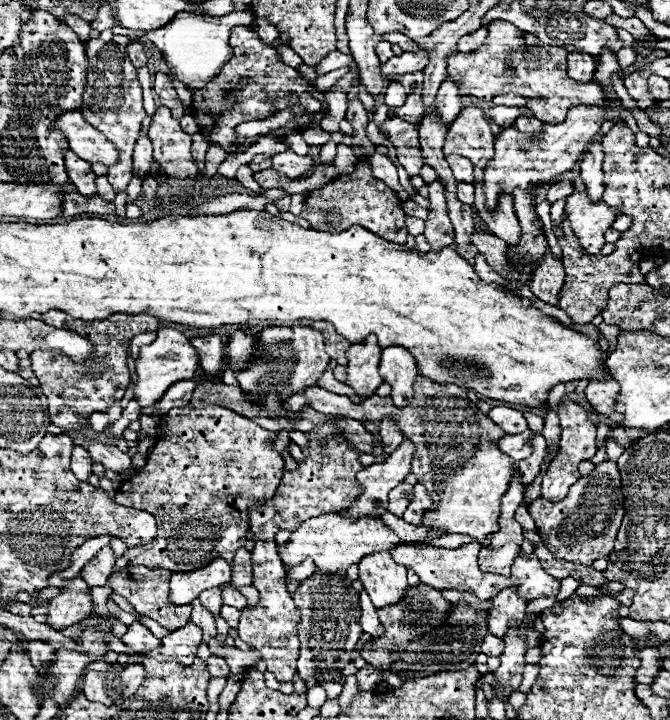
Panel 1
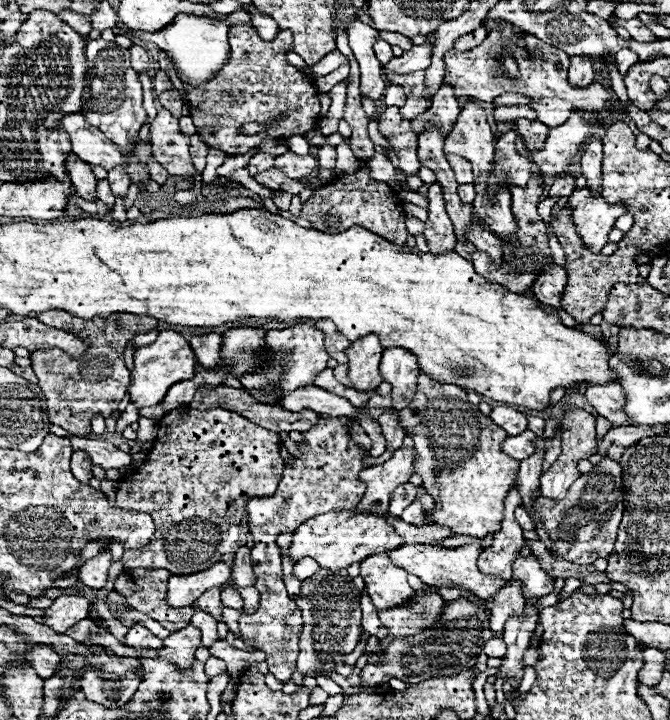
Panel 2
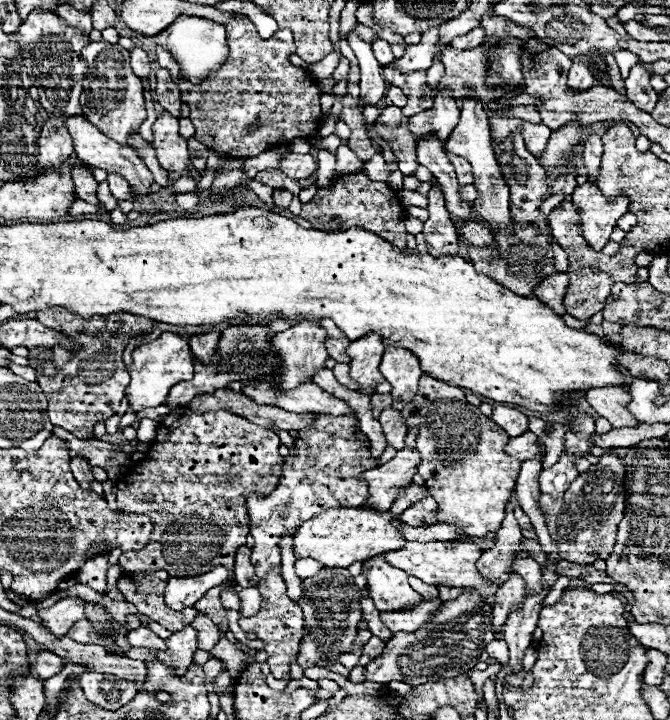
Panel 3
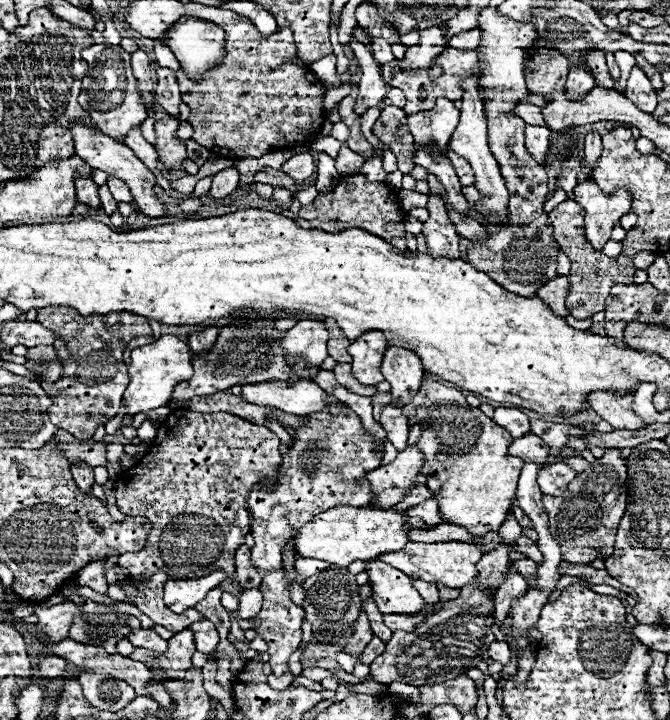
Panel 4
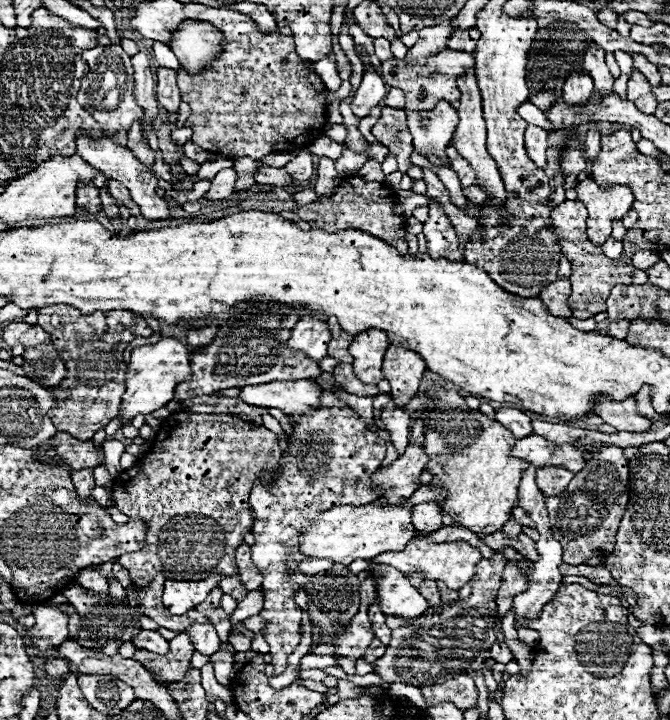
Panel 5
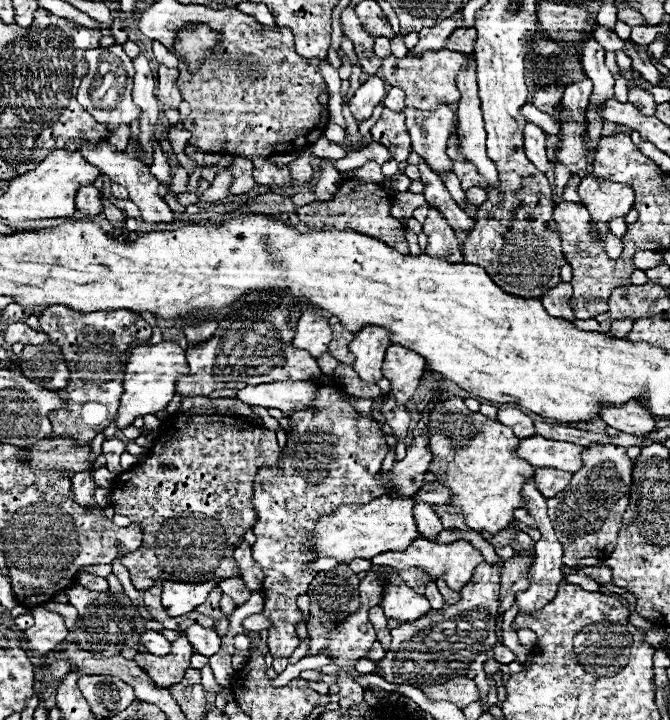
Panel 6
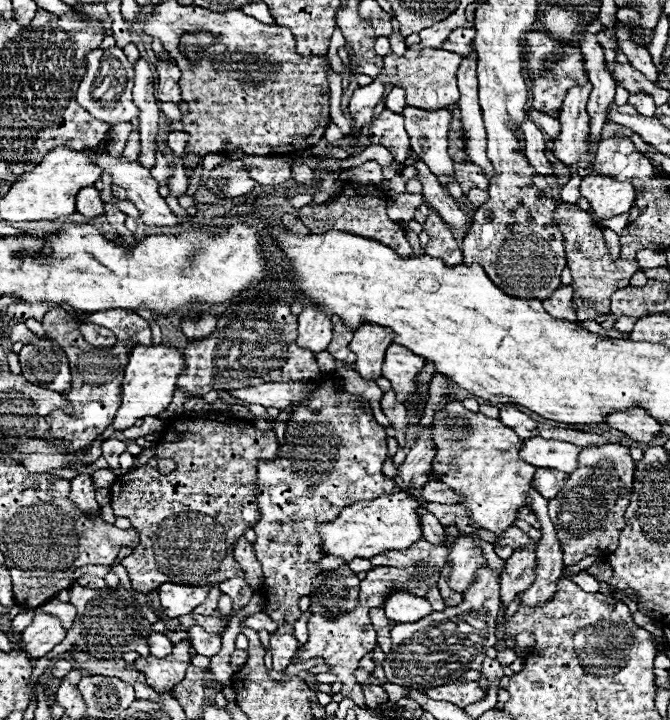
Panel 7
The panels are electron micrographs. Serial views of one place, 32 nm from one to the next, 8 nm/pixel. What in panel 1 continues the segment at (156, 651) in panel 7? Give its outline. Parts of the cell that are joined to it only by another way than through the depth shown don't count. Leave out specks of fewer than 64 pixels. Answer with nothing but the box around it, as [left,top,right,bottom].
[120,622,160,654]

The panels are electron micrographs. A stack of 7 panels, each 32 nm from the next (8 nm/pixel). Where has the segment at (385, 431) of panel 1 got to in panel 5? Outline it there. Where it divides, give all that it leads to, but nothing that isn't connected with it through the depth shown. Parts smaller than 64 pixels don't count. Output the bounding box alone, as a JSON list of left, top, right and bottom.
[380,402,410,452]

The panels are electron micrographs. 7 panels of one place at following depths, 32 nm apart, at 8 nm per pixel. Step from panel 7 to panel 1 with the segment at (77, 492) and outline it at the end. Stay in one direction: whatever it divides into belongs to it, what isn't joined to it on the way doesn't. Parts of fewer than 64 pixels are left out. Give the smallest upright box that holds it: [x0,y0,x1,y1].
[72,446,92,480]

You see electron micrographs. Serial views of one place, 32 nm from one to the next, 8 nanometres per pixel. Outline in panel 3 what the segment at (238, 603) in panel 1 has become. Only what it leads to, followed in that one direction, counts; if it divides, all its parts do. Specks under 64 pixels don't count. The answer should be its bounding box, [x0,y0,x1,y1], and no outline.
[222,590,240,610]

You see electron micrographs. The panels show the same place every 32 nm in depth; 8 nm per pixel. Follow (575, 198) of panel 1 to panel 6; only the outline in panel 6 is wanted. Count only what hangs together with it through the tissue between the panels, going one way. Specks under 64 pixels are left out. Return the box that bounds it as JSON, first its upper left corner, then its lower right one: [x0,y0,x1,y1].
[578,174,634,240]

